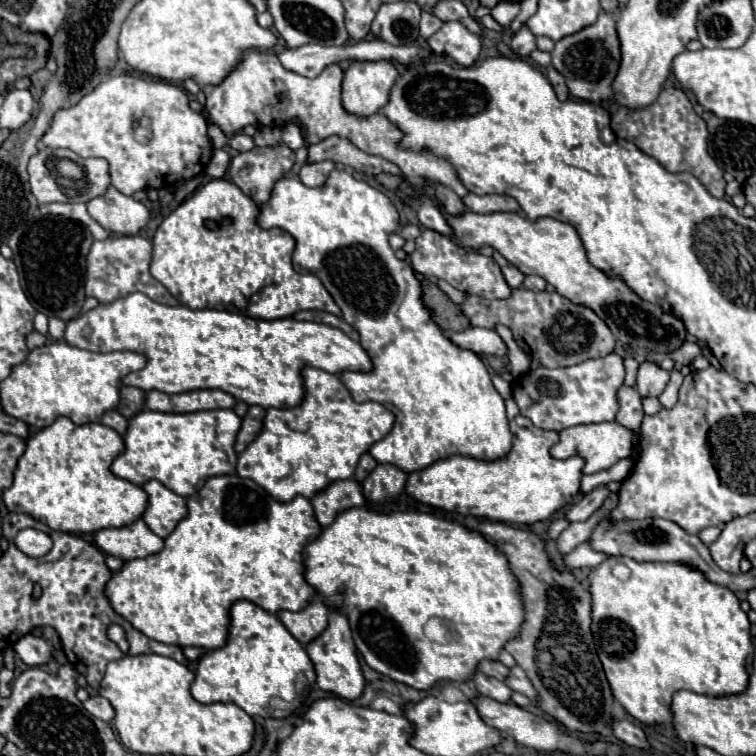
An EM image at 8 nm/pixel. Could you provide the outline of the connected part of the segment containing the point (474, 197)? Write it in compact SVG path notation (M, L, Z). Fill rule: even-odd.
M468 192L464 198L464 204L468 206L468 210L478 212L478 214L490 214L490 212L518 212L520 206L514 198L510 196L502 196L502 194L472 194Z

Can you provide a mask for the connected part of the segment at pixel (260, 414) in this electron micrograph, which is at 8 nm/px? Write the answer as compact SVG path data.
M250 406L248 408L246 416L242 418L242 426L238 430L238 436L236 436L236 444L234 444L236 454L244 452L244 448L254 440L256 432L260 432L262 418L264 418L264 408L260 408L260 406Z

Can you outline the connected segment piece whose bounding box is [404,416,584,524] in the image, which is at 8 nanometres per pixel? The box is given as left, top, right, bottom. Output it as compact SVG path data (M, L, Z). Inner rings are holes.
M524 416L511 420L510 430L514 434L512 450L504 458L478 460L460 454L448 456L420 472L410 472L404 490L418 502L460 516L478 516L510 524L534 524L550 518L578 496L584 460L580 456L566 460L552 458L548 450L556 444L558 432L536 428Z

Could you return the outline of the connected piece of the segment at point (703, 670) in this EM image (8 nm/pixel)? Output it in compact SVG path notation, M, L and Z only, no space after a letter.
M608 558L606 562L602 562L600 566L596 566L594 570L590 570L588 574L588 592L592 596L592 634L594 634L594 644L596 644L596 652L598 658L604 666L606 678L610 682L612 694L614 698L640 722L644 724L658 724L658 722L670 722L672 714L670 714L670 702L672 702L672 694L676 690L692 690L698 694L708 694L708 696L728 696L728 694L738 694L746 688L750 672L752 672L752 640L750 640L750 622L748 616L742 612L740 608L740 600L736 598L736 594L720 584L710 582L702 570L684 564L684 562L636 562L632 558L622 558L622 562L626 562L632 570L628 582L620 582L612 576L610 566L612 566L614 558Z

